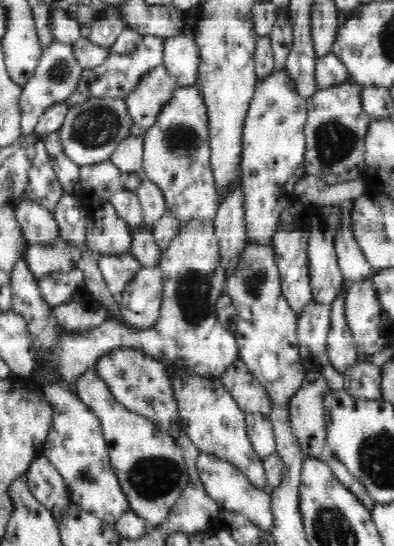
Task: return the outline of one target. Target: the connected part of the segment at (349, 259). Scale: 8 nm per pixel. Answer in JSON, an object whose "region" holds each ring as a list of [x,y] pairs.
{"region":[[[352,201],[344,204],[344,206],[340,206],[342,227],[339,229],[334,247],[341,272],[343,273],[343,291],[347,291],[353,283],[366,279],[366,277],[372,277],[376,271],[368,263],[352,233],[352,215],[350,211],[352,209]]]}

